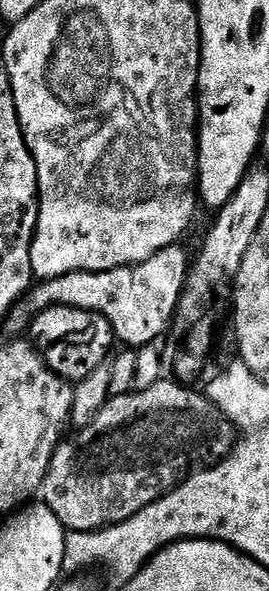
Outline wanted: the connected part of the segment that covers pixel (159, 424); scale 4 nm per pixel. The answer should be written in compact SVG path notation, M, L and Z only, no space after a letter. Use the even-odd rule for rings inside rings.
M169 377L161 378L158 383L151 385L151 389L143 389L142 391L132 390L127 395L114 395L110 397L103 405L101 412L95 417L95 421L91 421L91 425L74 430L72 433L74 434L73 439L66 438L57 444L57 450L53 452L43 484L43 502L50 507L51 512L55 513L55 517L59 519L66 532L98 531L104 527L110 527L135 517L135 513L139 513L147 505L151 505L156 499L166 495L168 491L174 491L184 479L189 478L191 469L211 467L213 464L227 458L233 452L235 442L235 428L229 422L229 416L221 412L220 406L210 399L208 394L201 392L200 395L199 392L192 391L191 388L184 387L181 383L172 383Z

